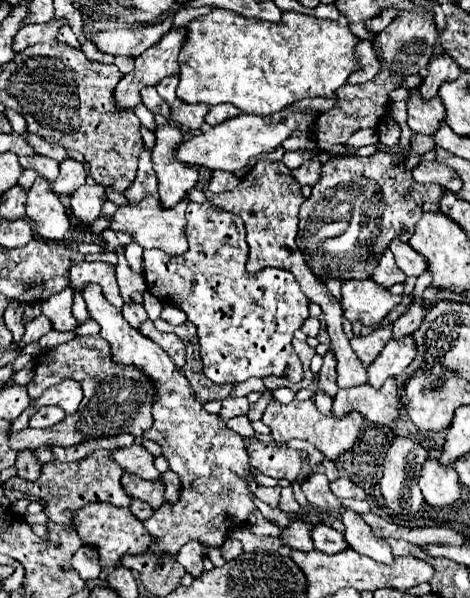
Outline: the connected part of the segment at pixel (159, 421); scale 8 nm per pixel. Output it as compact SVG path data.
M91 283L83 289L83 297L89 315L101 325L101 337L111 345L111 359L121 367L137 367L153 383L155 423L143 437L163 447L163 457L169 461L169 469L181 477L181 499L173 505L163 503L161 509L157 509L143 523L153 537L153 545L147 551L155 553L159 559L163 555L175 557L185 543L199 541L205 549L203 557L207 557L207 549L221 547L227 531L247 525L249 513L255 509L251 491L243 481L243 477L253 477L249 473L249 455L245 451L243 437L231 431L219 415L207 413L199 407L199 401L195 399L183 371L177 371L157 343L141 335L141 331L129 327L123 313L101 295L101 287Z

